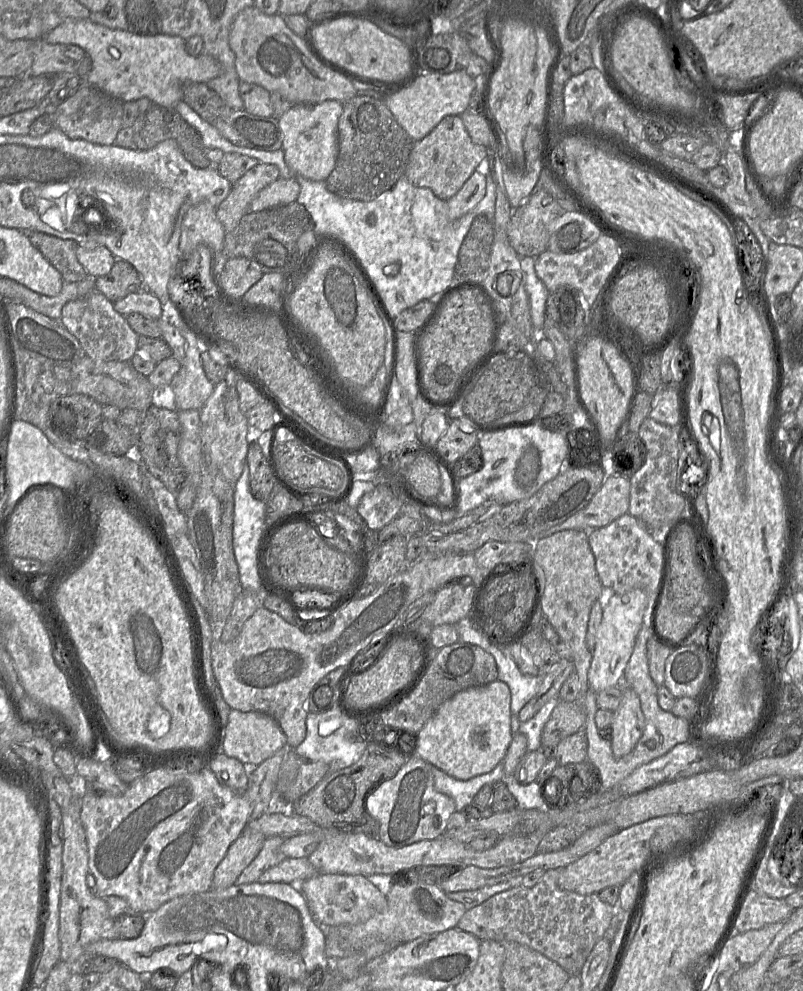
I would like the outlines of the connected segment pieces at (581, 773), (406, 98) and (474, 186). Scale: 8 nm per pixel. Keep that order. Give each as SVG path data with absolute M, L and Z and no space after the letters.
M588 759L577 764L559 764L539 785L547 807L552 810L575 806L602 790L599 771Z
M463 71L445 74L422 72L411 85L383 101L404 131L416 142L427 136L446 116L460 116L469 108L477 80L480 79L474 79Z
M475 171L462 188L449 200L448 218L456 220L470 212L484 197L486 177Z

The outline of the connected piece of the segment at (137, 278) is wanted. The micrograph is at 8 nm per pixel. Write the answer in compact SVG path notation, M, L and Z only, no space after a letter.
M116 259L107 275L96 277L94 290L114 302L131 293L141 291L143 280L137 270L128 262Z

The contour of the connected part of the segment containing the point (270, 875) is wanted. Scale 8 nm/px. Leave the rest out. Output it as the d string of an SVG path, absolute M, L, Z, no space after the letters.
M285 858L278 865L267 869L260 876L261 883L286 883L300 891L301 881L315 875L318 871L310 863L309 859Z

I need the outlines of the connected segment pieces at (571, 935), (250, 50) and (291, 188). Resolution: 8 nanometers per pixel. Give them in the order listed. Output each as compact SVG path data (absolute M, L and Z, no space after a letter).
M548 869L532 888L516 887L492 896L468 909L456 927L480 940L522 944L557 963L569 975L579 975L594 945L610 927L613 909L597 894L582 895L560 888L559 875L560 869Z
M254 5L240 11L231 26L229 46L235 54L235 68L241 82L276 92L292 104L327 100L343 103L359 93L352 80L325 66L314 46L289 29L278 13L267 15Z
M278 178L263 188L251 201L248 211L262 211L297 201L300 192L296 179Z

